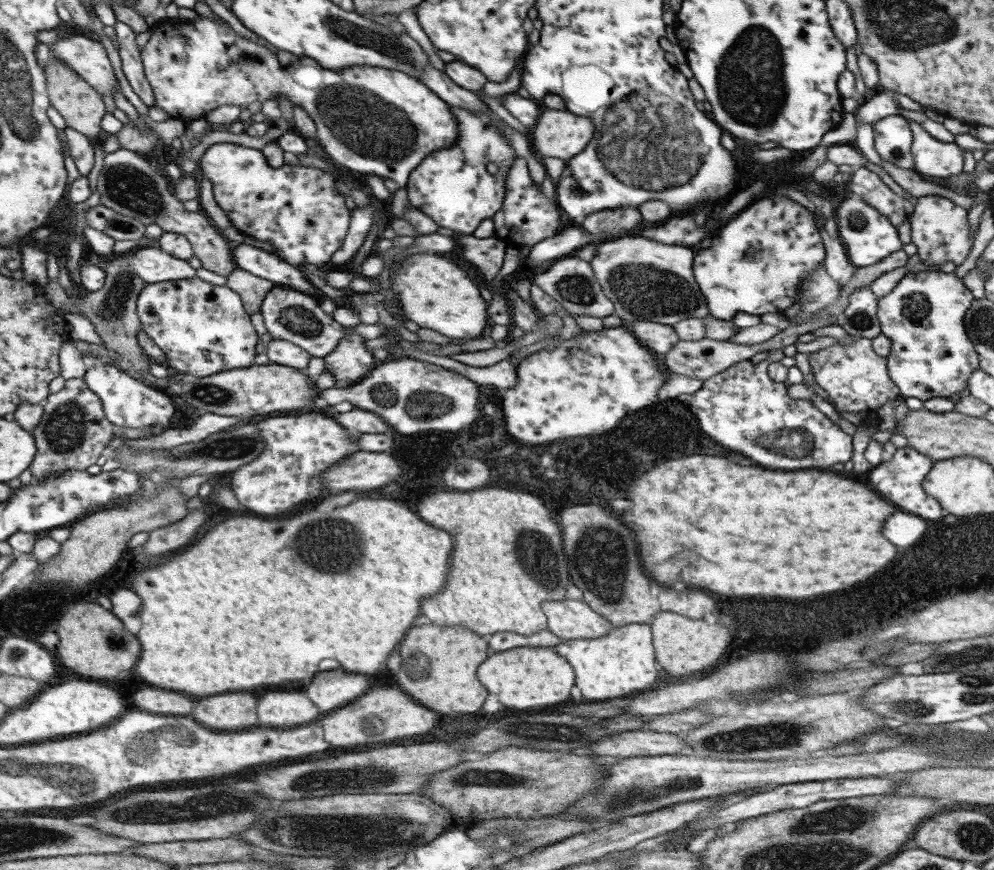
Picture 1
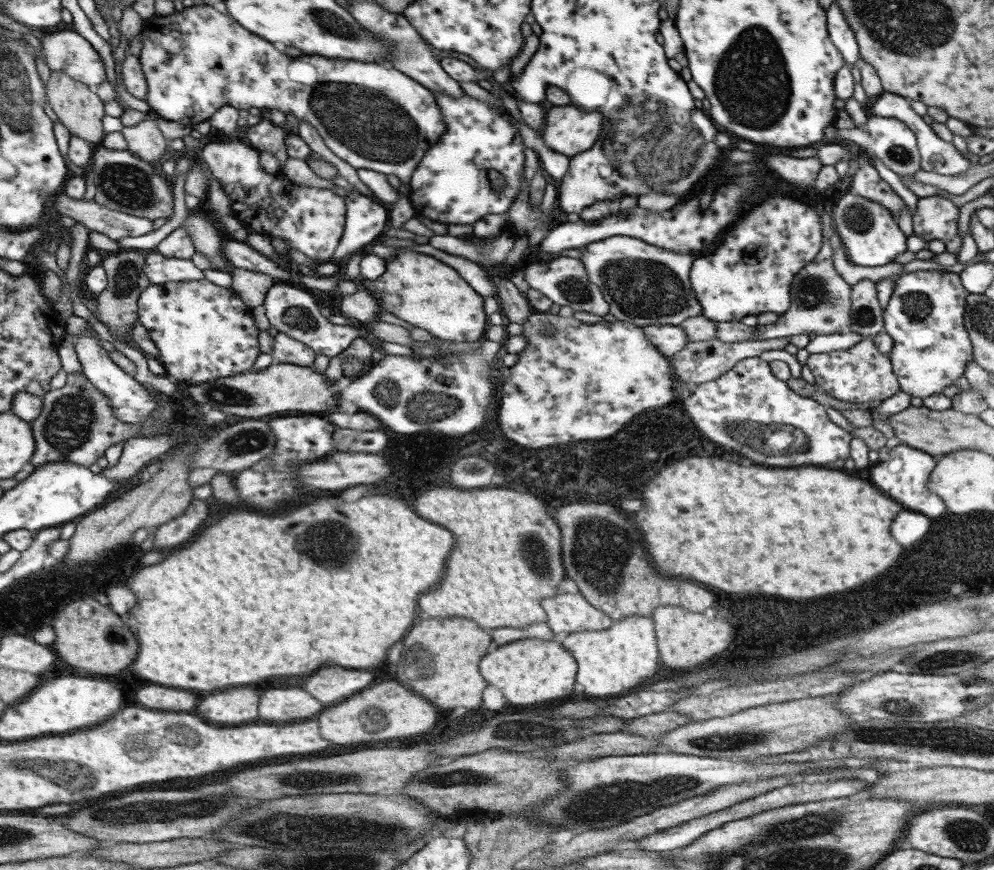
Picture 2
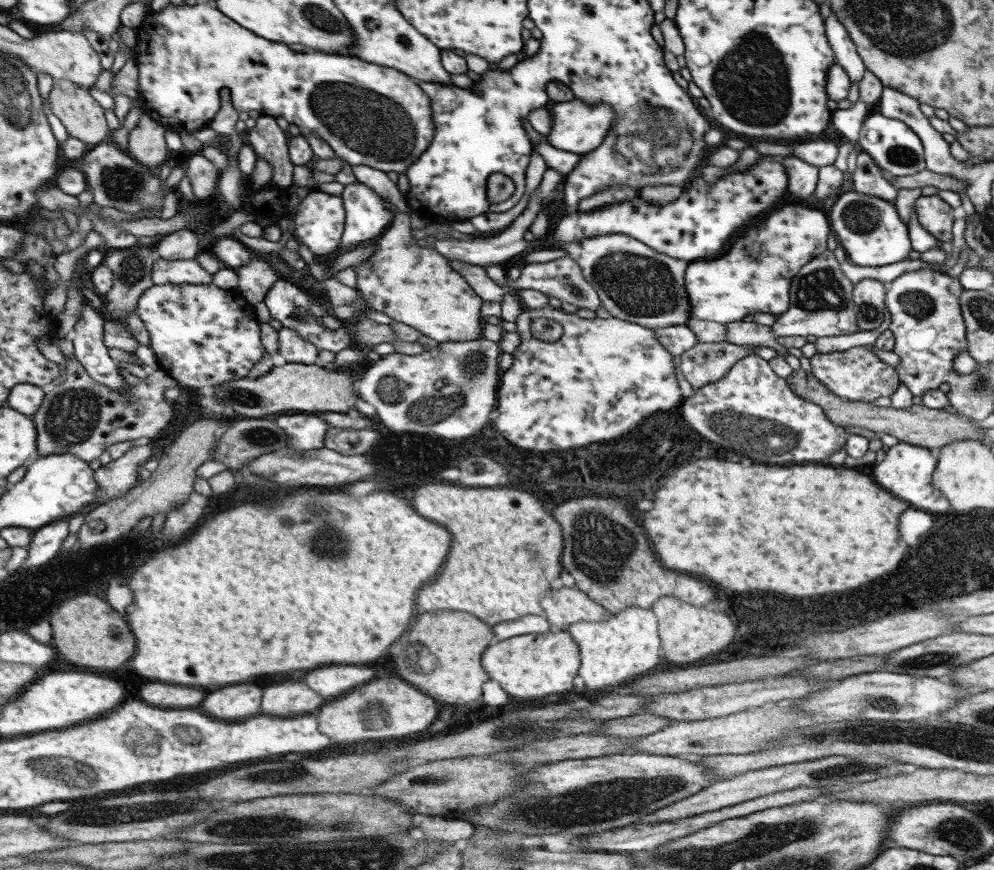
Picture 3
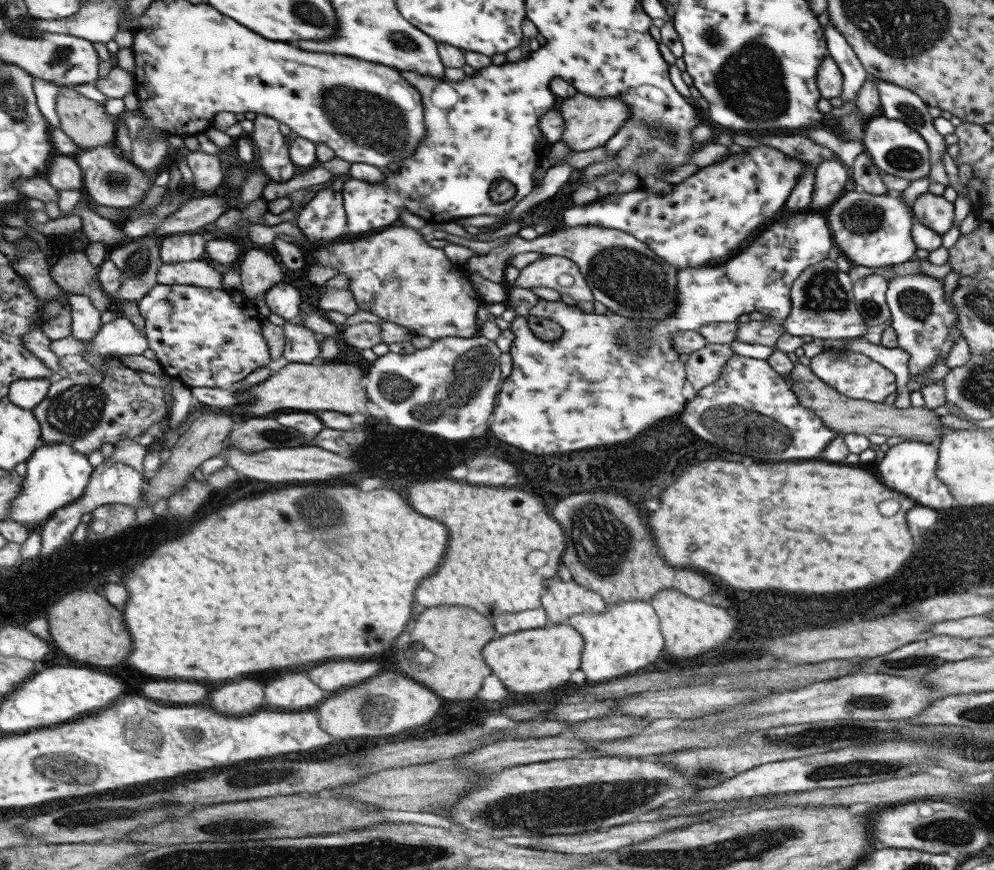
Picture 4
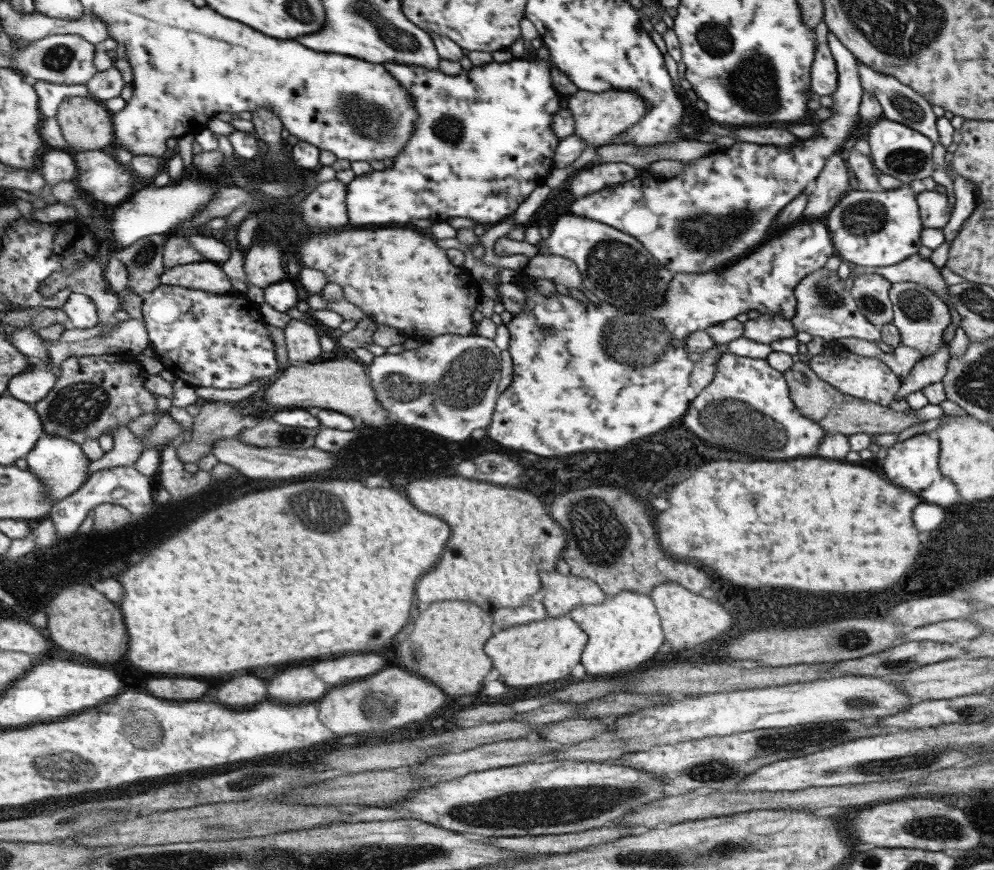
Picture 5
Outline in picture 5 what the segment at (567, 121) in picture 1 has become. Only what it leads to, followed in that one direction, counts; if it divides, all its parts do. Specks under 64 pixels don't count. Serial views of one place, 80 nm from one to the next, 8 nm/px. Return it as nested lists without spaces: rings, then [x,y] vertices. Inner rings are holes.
[[[577,89],[564,97],[563,106],[569,108],[574,118],[574,131],[571,135],[593,146],[607,144],[611,137],[633,126],[648,111],[646,102],[635,92],[627,90],[594,93]]]

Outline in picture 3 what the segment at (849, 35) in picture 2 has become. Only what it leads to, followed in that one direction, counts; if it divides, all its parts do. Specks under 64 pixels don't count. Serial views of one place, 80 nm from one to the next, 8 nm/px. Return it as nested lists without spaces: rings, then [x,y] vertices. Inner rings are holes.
[[[834,14],[824,19],[824,33],[834,54],[834,62],[844,69],[850,84],[859,82],[864,73],[864,64],[856,53],[855,45],[848,37],[846,28]]]

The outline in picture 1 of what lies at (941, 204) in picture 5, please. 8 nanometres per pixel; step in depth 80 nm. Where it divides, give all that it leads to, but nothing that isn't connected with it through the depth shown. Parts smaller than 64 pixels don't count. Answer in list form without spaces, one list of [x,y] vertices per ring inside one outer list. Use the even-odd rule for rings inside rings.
[[[923,196],[916,199],[908,222],[911,226],[911,243],[917,247],[919,259],[927,266],[939,266],[950,261],[958,267],[966,260],[974,239],[974,236],[969,238],[968,212],[941,196]]]

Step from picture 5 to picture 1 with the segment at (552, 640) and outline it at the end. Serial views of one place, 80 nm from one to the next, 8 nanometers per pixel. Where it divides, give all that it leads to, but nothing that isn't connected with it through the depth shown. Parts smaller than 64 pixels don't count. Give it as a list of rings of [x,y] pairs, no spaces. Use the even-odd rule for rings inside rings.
[[[519,647],[498,653],[489,652],[488,657],[477,667],[477,680],[487,688],[487,692],[497,694],[503,706],[511,710],[531,710],[537,713],[542,708],[557,706],[570,698],[574,670],[555,652],[554,647]]]

